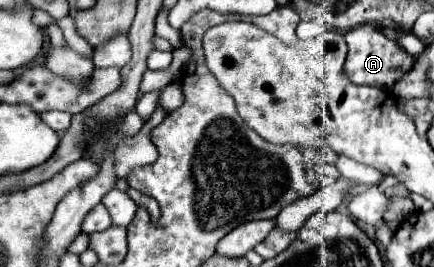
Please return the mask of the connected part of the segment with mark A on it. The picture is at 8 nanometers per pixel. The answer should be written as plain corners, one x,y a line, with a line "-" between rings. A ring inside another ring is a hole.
361,25
361,27
351,29
345,35
345,41
349,45
345,69
351,75
351,81
355,85
369,85
369,87
377,87
391,93
397,79
407,75
415,65
415,55
407,53
397,41
387,39
375,25

